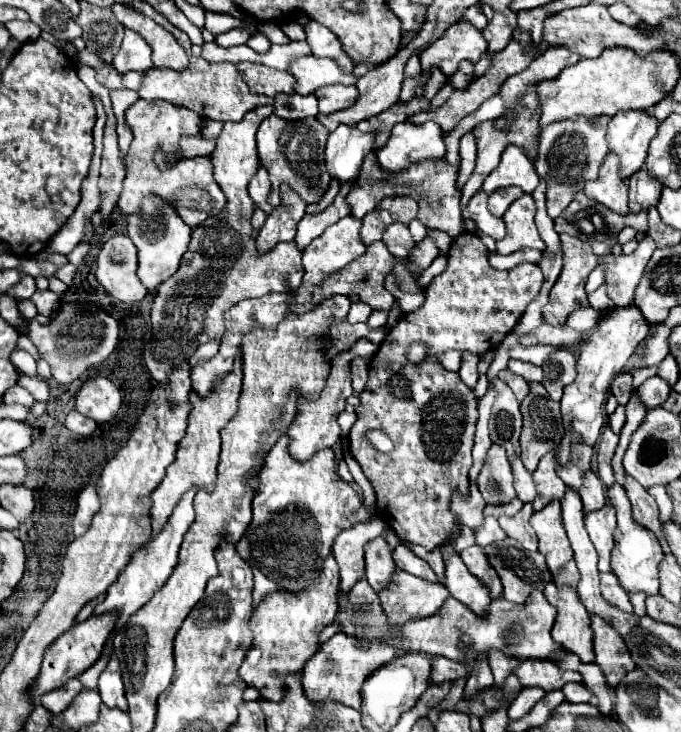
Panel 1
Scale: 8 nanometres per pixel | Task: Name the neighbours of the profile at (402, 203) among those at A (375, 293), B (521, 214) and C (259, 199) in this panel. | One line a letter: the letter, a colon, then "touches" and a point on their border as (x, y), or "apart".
A: apart
B: apart
C: apart

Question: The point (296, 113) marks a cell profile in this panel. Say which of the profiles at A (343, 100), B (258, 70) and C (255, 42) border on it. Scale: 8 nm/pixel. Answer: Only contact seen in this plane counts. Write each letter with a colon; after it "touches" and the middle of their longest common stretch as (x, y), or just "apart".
A: touches (317, 102)
B: touches (284, 93)
C: apart

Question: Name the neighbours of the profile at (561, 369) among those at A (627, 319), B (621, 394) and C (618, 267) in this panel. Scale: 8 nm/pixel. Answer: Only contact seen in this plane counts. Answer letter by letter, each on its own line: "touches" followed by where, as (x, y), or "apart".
A: touches (573, 380)
B: apart
C: apart

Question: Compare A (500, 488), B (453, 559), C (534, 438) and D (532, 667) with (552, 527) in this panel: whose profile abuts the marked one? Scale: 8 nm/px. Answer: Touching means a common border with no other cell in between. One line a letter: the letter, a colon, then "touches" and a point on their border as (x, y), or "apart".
A: apart
B: apart
C: apart
D: apart

